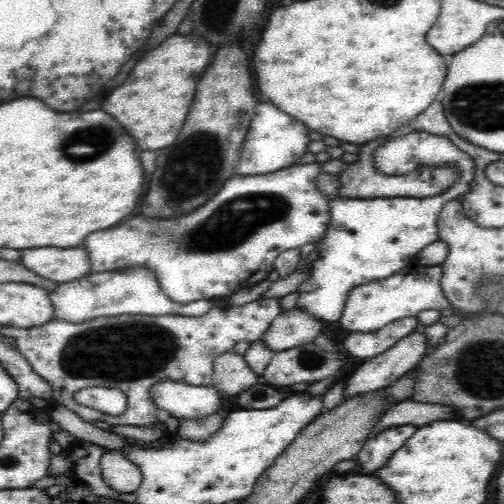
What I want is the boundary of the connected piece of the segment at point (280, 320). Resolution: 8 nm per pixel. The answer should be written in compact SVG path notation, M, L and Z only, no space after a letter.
M292 308L282 311L262 335L261 341L272 352L288 350L296 345L312 343L322 334L322 320L309 316L303 310Z

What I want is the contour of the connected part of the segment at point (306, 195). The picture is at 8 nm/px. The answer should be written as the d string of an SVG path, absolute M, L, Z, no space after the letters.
M320 163L316 164L298 164L292 167L288 167L282 170L277 170L273 173L260 174L254 176L238 176L234 175L230 177L224 186L214 195L214 198L208 199L202 206L196 207L196 210L189 212L188 214L180 215L179 217L170 218L152 218L144 215L134 216L122 224L118 224L116 228L110 228L110 230L100 230L100 232L94 232L90 234L86 240L84 240L84 246L86 246L86 252L88 252L88 258L90 258L91 272L110 272L110 270L118 270L118 268L126 268L126 266L132 266L136 268L147 268L151 270L157 278L158 284L161 289L174 301L180 305L188 305L191 302L198 300L211 300L221 298L223 296L230 297L234 292L238 292L241 288L250 287L262 280L266 280L268 274L274 270L273 266L276 257L283 253L285 250L290 250L296 247L304 246L304 244L312 242L318 244L321 238L326 234L330 222L329 213L329 201L322 192L315 189L315 178L322 173L320 171Z

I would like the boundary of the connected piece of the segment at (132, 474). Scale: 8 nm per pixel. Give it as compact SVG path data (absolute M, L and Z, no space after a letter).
M102 447L101 473L106 486L112 491L130 493L136 491L143 479L140 469L119 451Z

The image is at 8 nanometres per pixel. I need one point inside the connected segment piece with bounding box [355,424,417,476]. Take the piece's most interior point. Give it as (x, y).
(376, 451)

